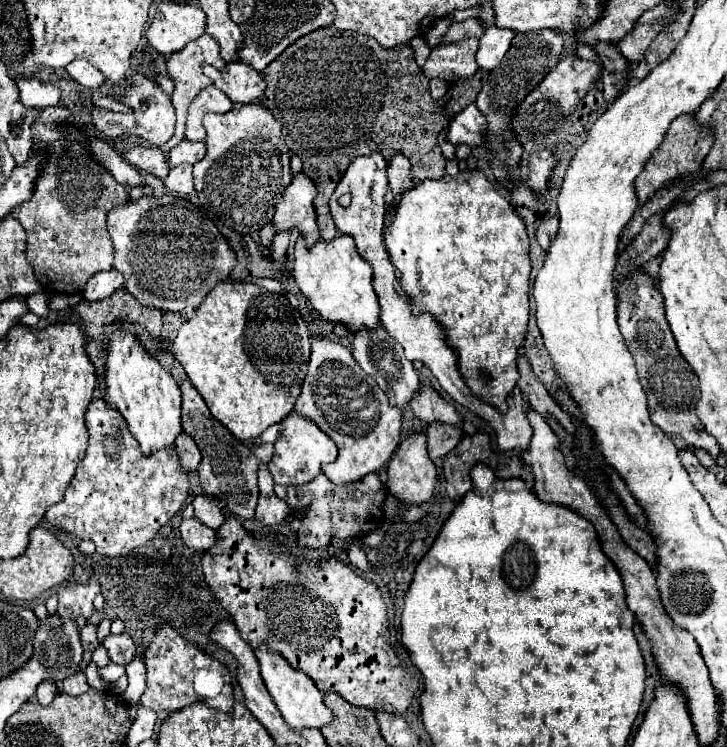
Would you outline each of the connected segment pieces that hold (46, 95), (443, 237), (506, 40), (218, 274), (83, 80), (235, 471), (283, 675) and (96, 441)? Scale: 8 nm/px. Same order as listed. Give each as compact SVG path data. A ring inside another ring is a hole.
M17 77L15 79L19 91L21 91L21 103L31 109L41 109L41 107L53 107L59 103L59 89L53 89L49 83L41 79L25 79Z
M479 169L471 171L469 175L455 175L455 177L449 177L445 175L443 179L439 181L421 181L419 185L403 191L395 205L393 205L393 215L389 217L389 227L387 231L383 231L383 239L385 239L385 247L387 247L387 253L393 261L393 265L401 267L403 269L403 289L407 291L411 303L413 303L413 309L417 313L421 311L427 311L431 313L439 323L445 325L447 329L447 339L449 343L455 347L457 355L459 355L459 367L461 367L461 373L467 381L467 385L471 387L471 391L475 391L475 395L483 397L483 399L489 399L493 401L493 405L501 411L507 409L507 395L511 393L511 389L517 385L519 381L519 373L517 373L517 351L523 343L523 337L527 333L527 315L529 315L529 273L531 273L531 263L529 263L529 237L527 237L527 231L525 231L525 223L523 219L519 217L519 213L509 205L507 199L503 199L503 195L497 191L497 187L487 179L487 175ZM481 373L487 373L489 381L483 381L481 379Z
M489 27L485 35L479 39L479 51L477 51L477 65L481 69L493 69L497 63L505 57L505 53L511 47L511 41L515 37L515 31L501 29L501 27Z
M143 195L139 199L127 201L121 207L113 207L107 213L107 231L115 247L113 267L125 277L123 289L129 291L141 305L161 311L181 313L185 309L195 309L217 283L229 277L231 269L237 263L237 255L231 243L225 235L219 233L215 223L207 215L203 215L191 201L175 195Z
M73 61L65 67L69 77L87 88L99 88L106 82L106 78L87 61Z
M189 381L181 383L183 393L183 405L181 405L181 425L183 431L197 443L201 449L203 461L197 469L201 487L205 495L213 495L219 501L227 505L227 509L237 519L251 519L255 515L259 489L257 489L257 467L259 463L267 463L273 457L273 445L253 445L253 443L241 443L237 441L207 409L201 395L195 391L195 387Z
M259 647L255 651L255 655L259 659L261 677L267 685L267 691L271 693L277 709L281 711L281 715L289 727L293 727L293 729L305 729L305 727L321 729L333 721L331 709L323 703L325 695L317 689L317 685L307 675L303 675L301 671L295 671L293 667L289 667L285 663L285 659L281 659L281 655L265 651L265 647Z
M95 397L85 413L87 431L89 431L89 447L81 461L81 465L75 471L75 477L71 485L65 491L65 497L61 503L49 507L45 513L45 519L63 531L73 533L79 539L91 539L97 547L97 553L101 555L127 555L131 549L145 545L151 541L161 527L167 525L167 521L183 507L185 497L189 493L189 477L179 465L179 457L175 451L159 451L157 455L141 455L141 449L137 447L137 441L127 431L125 419L121 419L121 413L109 403L105 403L101 397Z

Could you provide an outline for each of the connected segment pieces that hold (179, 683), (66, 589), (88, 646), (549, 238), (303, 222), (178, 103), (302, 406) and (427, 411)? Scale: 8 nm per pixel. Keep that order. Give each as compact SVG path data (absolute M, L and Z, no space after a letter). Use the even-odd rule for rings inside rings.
M165 625L163 629L159 629L151 641L151 645L145 651L145 665L147 665L147 689L141 695L141 705L153 711L175 711L181 709L185 705L191 705L195 701L205 701L209 707L215 707L219 711L231 711L233 707L233 689L231 689L231 679L227 677L227 669L213 661L209 655L205 655L201 649L197 649L195 645L191 645L187 639L183 639L179 633L175 633L173 627ZM199 669L215 669L219 673L225 675L225 687L223 691L215 697L217 701L211 699L203 699L195 693L193 689L193 677Z
M91 579L89 583L65 583L59 587L59 615L63 619L89 619L93 613L93 599L101 591L101 585Z
M87 623L81 629L81 645L83 645L83 659L81 659L79 667L81 667L81 671L85 671L87 663L91 661L93 651L99 647L99 641L97 641L97 625L95 623Z
M555 215L555 217L551 217L551 219L547 219L545 223L539 225L539 229L537 229L537 233L535 233L537 243L547 251L549 245L553 243L553 239L557 237L557 231L559 231L559 217Z
M305 171L295 173L277 203L277 211L273 217L275 233L291 231L293 227L297 227L299 233L305 237L307 245L311 247L321 237L315 221L315 207L313 207L315 197L317 197L317 185L313 183L313 179Z
M201 35L199 39L189 41L189 43L185 45L185 49L181 49L181 51L169 55L167 73L169 73L171 79L175 81L175 91L173 91L173 95L171 95L171 101L173 101L173 107L175 107L175 111L177 111L177 127L175 127L173 137L167 141L167 147L169 147L169 149L175 147L175 145L179 145L179 143L185 139L185 115L187 115L187 107L189 107L189 103L197 97L197 93L209 85L209 77L203 75L201 63L209 63L209 65L215 65L215 67L223 67L223 61L221 61L221 57L219 57L217 41L213 41L213 37L209 37L209 35Z
M317 333L311 337L309 371L293 411L311 419L335 441L339 455L323 467L323 473L335 485L345 485L383 469L401 443L401 409L389 405L375 379L357 365L349 349L329 335Z
M423 385L419 389L419 393L413 395L413 401L409 401L411 411L415 413L415 417L421 423L433 423L433 421L441 421L447 425L461 425L461 417L455 411L453 405L449 405L435 389Z

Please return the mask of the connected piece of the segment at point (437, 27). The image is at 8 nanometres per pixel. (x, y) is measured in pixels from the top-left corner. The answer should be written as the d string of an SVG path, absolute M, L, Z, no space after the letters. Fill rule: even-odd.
M447 18L437 20L429 29L425 36L427 44L432 48L437 46L442 40L452 22Z

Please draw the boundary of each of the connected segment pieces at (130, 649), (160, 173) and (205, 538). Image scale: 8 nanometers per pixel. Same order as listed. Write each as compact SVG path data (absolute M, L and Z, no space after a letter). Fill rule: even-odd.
M127 631L121 635L109 635L103 641L103 645L105 645L111 661L117 665L127 665L137 657L137 645Z
M131 147L123 153L123 159L147 173L153 173L155 177L165 179L169 173L169 165L165 163L165 157L161 153L161 149L147 149L147 147Z
M195 517L193 519L183 519L181 537L183 537L185 545L193 551L209 551L219 541L217 529L211 529L207 525L203 525Z

